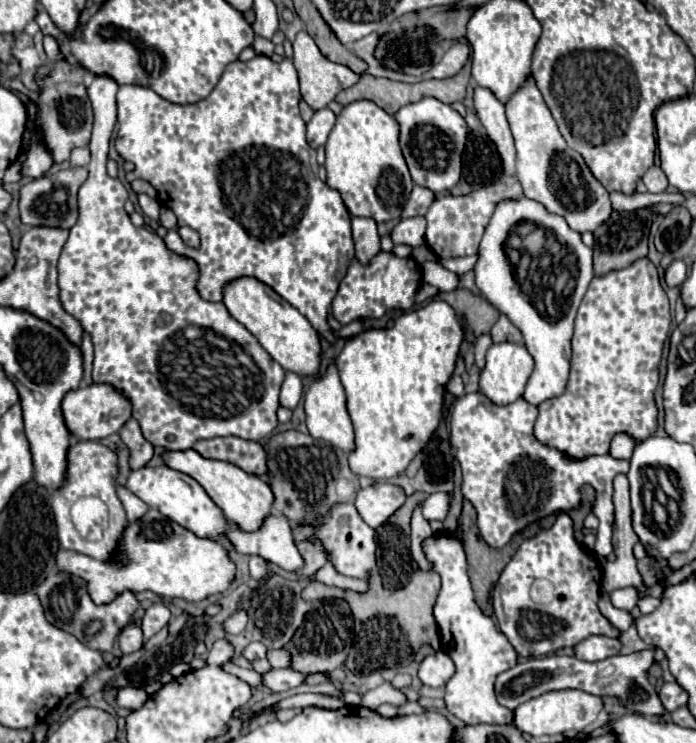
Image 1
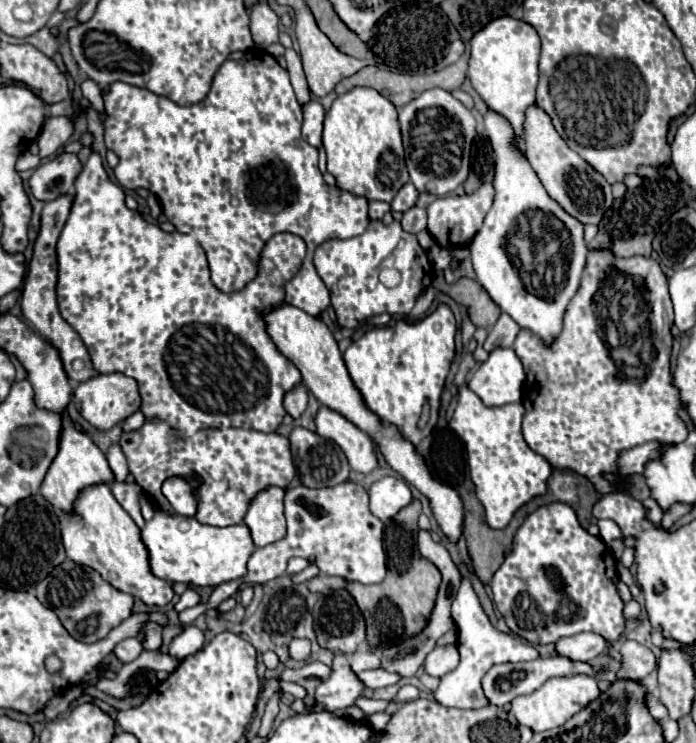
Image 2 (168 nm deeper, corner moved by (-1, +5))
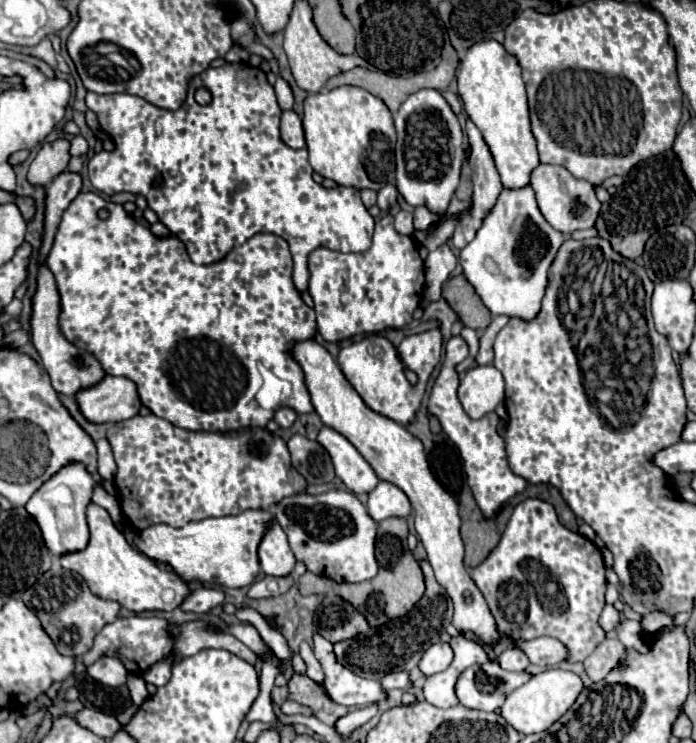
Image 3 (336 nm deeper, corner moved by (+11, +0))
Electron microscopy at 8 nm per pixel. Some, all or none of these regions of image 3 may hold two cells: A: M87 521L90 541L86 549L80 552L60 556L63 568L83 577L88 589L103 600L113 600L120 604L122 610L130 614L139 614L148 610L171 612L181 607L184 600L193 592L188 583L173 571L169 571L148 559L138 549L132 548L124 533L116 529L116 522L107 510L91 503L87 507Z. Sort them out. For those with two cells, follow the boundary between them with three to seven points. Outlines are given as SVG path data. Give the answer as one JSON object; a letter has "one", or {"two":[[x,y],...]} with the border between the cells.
{"A":"one"}

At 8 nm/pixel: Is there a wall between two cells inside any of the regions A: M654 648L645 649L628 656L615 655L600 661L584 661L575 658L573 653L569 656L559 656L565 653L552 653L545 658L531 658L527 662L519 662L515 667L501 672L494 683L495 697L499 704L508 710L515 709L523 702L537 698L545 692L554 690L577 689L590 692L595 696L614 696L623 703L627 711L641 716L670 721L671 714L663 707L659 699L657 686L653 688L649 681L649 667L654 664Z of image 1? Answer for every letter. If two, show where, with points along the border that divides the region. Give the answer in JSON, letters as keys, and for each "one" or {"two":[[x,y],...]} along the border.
{"A":"one"}

